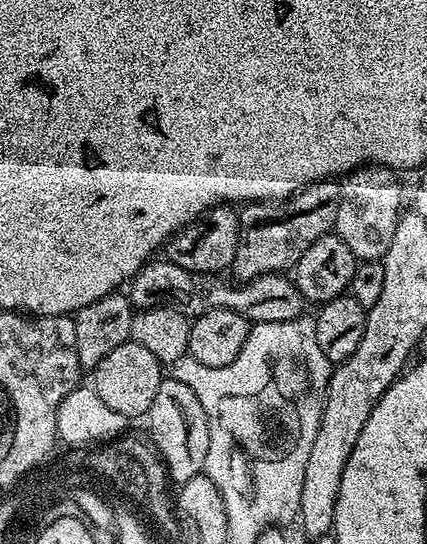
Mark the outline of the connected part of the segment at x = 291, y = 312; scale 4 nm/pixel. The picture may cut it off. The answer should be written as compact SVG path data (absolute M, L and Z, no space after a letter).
M169 258L158 259L151 259L129 285L128 295L135 309L167 307L193 318L213 308L227 308L236 310L236 314L255 324L297 320L303 315L302 295L289 275L267 274L254 280L231 283L229 279L221 280L224 278L218 274L193 273L174 264Z

